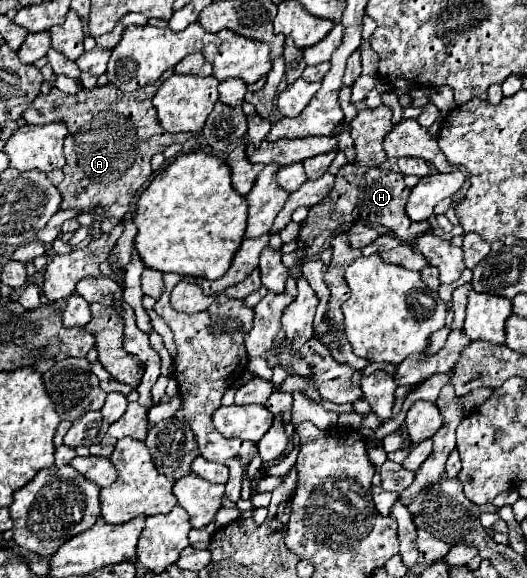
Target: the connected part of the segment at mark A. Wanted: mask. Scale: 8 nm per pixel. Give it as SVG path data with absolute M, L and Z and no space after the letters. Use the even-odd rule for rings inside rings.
M107 84L95 86L93 90L81 90L75 96L51 88L47 96L39 94L33 100L23 114L27 124L49 124L61 120L69 126L65 140L65 178L57 186L63 196L61 208L79 208L95 218L91 208L103 206L107 210L105 218L123 218L129 212L135 196L153 176L151 158L163 152L167 146L185 144L191 138L189 132L169 134L161 128L157 112L151 104L155 92L155 84L135 92L121 92L115 84Z

